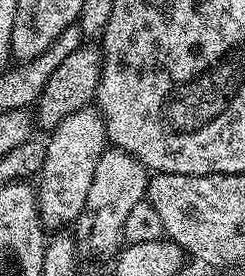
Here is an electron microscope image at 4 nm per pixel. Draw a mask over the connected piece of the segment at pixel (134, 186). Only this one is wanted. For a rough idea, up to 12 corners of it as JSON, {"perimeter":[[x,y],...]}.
{"perimeter":[[116,148],[99,156],[75,223],[77,249],[122,249],[131,208],[150,171]]}

